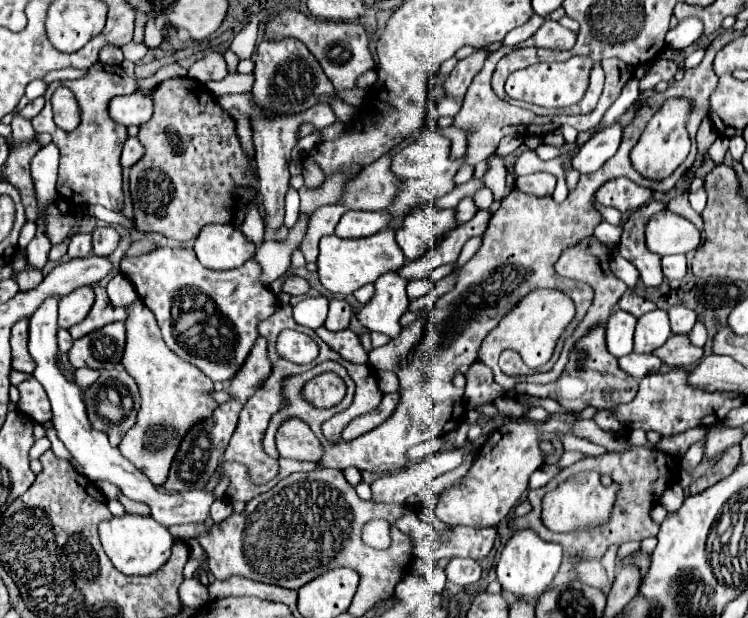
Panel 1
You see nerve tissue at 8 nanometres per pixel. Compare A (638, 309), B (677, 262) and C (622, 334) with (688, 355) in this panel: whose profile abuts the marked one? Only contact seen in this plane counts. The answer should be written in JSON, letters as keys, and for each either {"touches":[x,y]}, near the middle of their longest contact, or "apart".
{"A":"apart","B":"apart","C":"apart"}

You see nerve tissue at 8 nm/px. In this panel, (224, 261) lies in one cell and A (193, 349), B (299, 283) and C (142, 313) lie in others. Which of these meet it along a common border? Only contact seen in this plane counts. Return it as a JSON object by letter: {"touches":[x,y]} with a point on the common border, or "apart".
{"A":{"touches":[214,269]},"B":"apart","C":"apart"}

